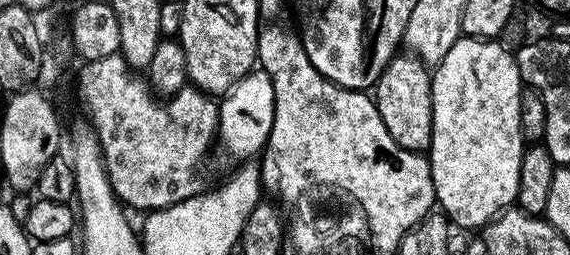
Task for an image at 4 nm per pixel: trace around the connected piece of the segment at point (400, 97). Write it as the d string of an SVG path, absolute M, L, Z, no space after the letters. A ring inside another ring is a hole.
M396 55L391 58L373 86L373 100L381 115L381 123L385 123L389 135L393 135L401 147L414 153L426 154L431 147L432 74L418 56L406 56Z

